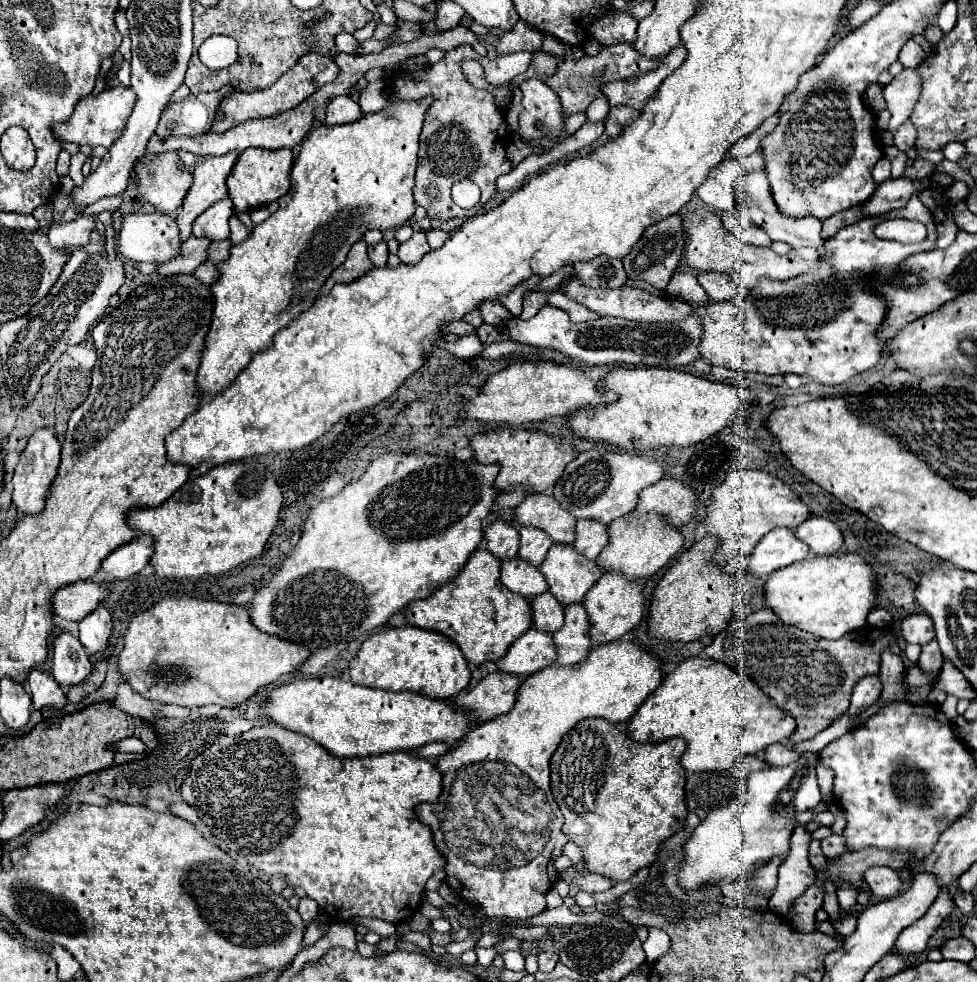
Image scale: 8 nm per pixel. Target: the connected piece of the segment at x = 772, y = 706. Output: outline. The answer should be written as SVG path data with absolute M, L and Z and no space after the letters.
M692 657L678 665L672 675L666 675L662 685L642 703L636 715L630 719L628 735L634 741L656 743L670 737L684 737L688 749L682 755L682 767L688 771L724 771L734 765L736 759L744 755L762 753L764 747L772 743L784 743L796 731L796 721L784 709L780 709L772 697L762 693L762 689L752 681L744 679L734 669L710 657Z

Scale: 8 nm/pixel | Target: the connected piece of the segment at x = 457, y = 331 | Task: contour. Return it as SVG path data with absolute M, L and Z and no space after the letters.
M448 321L446 323L446 331L448 333L454 333L454 335L466 335L466 333L472 333L474 331L474 327L472 325L468 325L466 321Z

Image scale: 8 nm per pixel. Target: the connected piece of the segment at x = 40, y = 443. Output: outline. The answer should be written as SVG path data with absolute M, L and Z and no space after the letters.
M52 427L36 429L34 435L30 437L26 449L20 455L20 461L18 461L16 469L14 469L12 501L18 509L18 513L28 515L28 513L40 513L42 511L44 497L50 489L50 483L52 483L52 477L56 475L58 465L60 465L60 441L58 441L56 431Z

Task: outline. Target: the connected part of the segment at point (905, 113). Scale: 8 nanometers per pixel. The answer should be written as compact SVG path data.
M904 69L896 79L892 79L884 87L884 99L888 103L888 111L892 113L892 119L888 123L890 133L896 133L902 121L908 121L918 91L920 91L920 77L916 77L914 69Z

